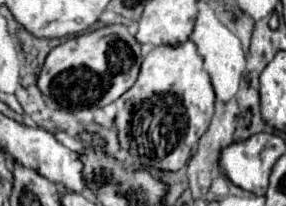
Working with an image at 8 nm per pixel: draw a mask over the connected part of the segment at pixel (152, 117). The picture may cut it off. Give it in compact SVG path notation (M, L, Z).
M188 40L180 46L158 46L148 56L144 56L136 84L116 100L116 108L118 112L114 124L118 130L120 148L132 156L136 166L152 166L164 172L176 172L184 168L190 160L192 146L206 132L214 114L214 90L210 84L210 74L204 70L202 58L198 56L194 44Z

